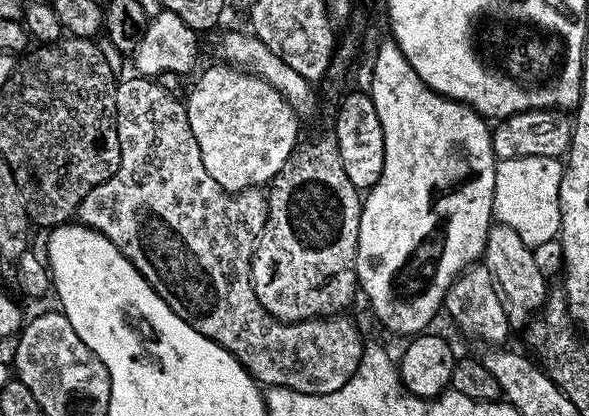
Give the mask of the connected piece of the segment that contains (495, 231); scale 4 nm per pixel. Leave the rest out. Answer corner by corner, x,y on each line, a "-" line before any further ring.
494,223
490,227
487,234
487,242
485,243
485,254
483,263
487,271
493,275
493,281
497,287
499,298
503,302
503,310
507,310
507,318
510,325
517,324
528,325
531,318
536,317
538,313
544,309
545,297
547,295
547,287
545,288
545,276
541,273
541,268
537,265
534,249
527,246
527,242
523,242
523,238
519,238
519,234
515,234
515,230
511,230
511,226
503,226

